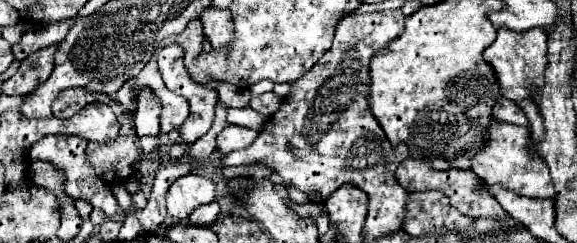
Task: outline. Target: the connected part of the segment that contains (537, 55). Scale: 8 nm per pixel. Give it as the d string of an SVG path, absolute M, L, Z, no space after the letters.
M500 28L498 38L484 50L484 58L494 64L494 72L498 74L498 82L502 86L504 98L514 100L528 116L532 138L540 142L544 138L544 118L534 100L534 94L544 88L544 72L548 68L548 34L544 30L528 30L528 32L512 32Z

